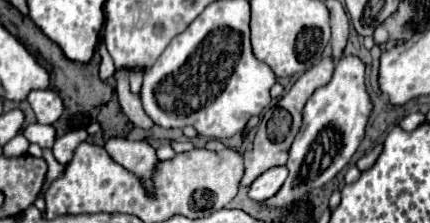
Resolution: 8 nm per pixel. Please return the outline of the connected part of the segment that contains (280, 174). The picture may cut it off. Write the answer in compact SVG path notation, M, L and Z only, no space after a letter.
M271 167L271 171L265 171L263 175L259 175L259 179L251 183L249 197L253 201L265 201L281 189L285 179L287 179L287 167Z

